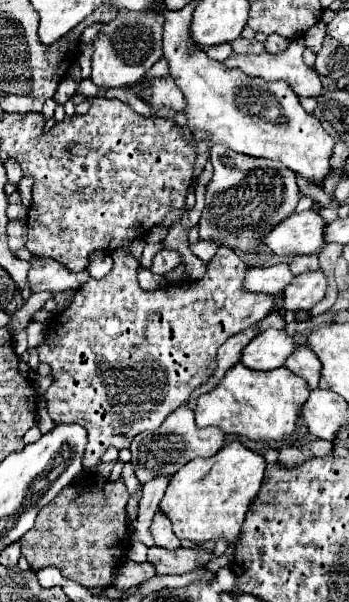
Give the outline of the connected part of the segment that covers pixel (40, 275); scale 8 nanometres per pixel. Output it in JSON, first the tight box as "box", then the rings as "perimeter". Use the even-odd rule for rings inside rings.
{"box":[29,256,89,296],"perimeter":[[[35,256],[29,262],[31,262],[29,286],[33,292],[51,292],[55,296],[57,292],[65,292],[69,288],[77,290],[79,286],[83,286],[89,280],[87,270],[75,274],[51,258]]]}

